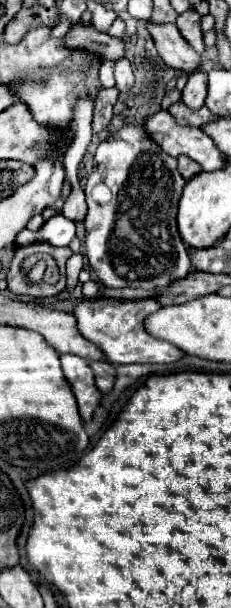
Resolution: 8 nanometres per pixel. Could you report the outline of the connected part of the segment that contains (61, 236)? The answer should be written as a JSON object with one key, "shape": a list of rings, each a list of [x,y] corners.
{"shape":[[[58,214],[58,216],[52,216],[50,220],[46,220],[46,224],[38,232],[22,230],[18,234],[16,242],[18,242],[18,246],[28,246],[32,242],[48,242],[52,246],[68,246],[74,236],[76,236],[74,222],[68,220],[66,216]]]}

